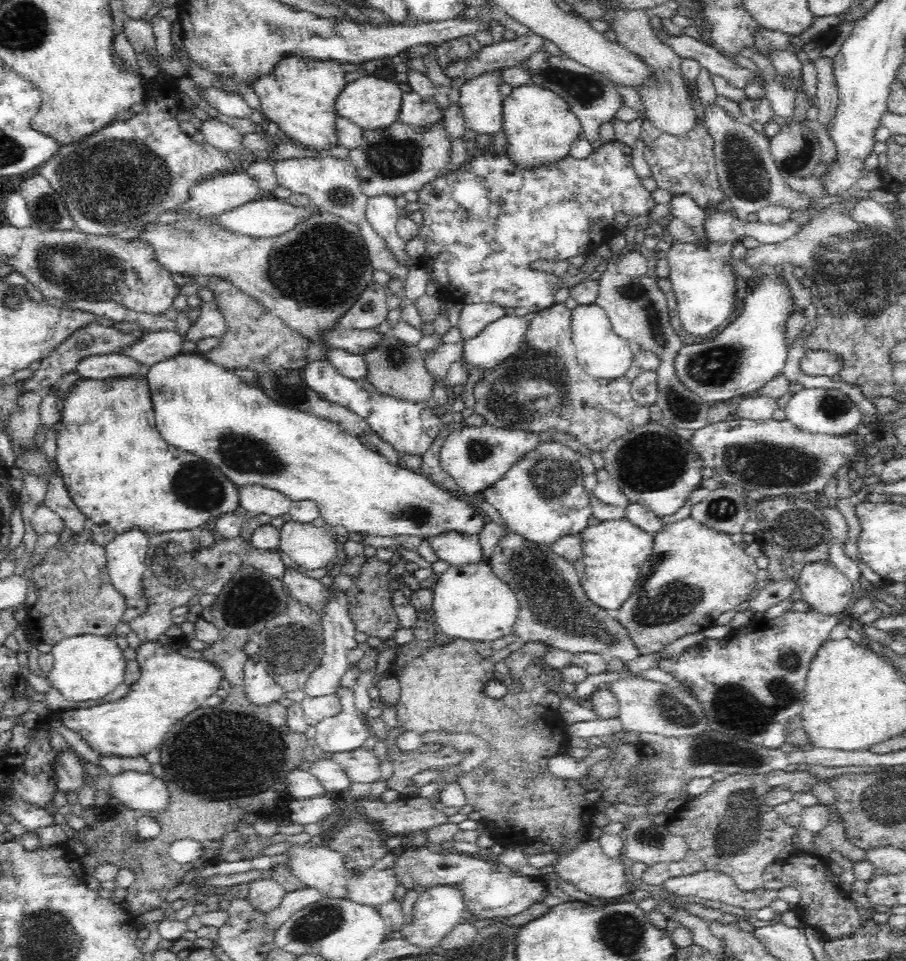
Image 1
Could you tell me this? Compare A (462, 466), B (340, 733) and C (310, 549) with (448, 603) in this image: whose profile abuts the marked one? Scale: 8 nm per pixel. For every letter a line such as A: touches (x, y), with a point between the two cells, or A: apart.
A: apart
B: apart
C: apart

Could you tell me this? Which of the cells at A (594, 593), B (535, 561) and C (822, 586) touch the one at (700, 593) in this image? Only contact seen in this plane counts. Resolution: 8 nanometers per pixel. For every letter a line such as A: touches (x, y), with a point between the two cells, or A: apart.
A: touches (639, 574)
B: touches (626, 631)
C: apart

